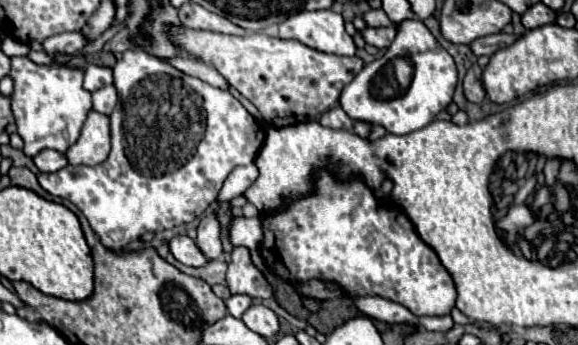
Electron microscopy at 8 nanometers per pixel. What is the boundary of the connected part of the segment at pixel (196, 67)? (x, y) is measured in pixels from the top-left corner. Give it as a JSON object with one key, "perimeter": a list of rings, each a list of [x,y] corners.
{"perimeter":[[[174,57],[168,61],[170,65],[174,65],[176,69],[180,69],[182,73],[186,75],[192,75],[192,77],[198,77],[218,89],[228,89],[228,81],[212,67],[212,65],[206,65],[204,61],[196,61],[196,59],[190,59],[190,57]]]}

